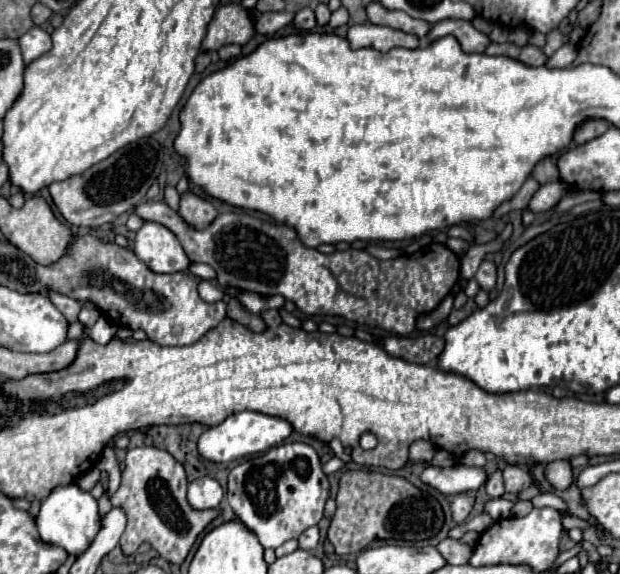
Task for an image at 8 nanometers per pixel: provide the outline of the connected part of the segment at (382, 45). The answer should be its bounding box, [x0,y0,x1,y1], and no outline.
[348,23,418,51]

